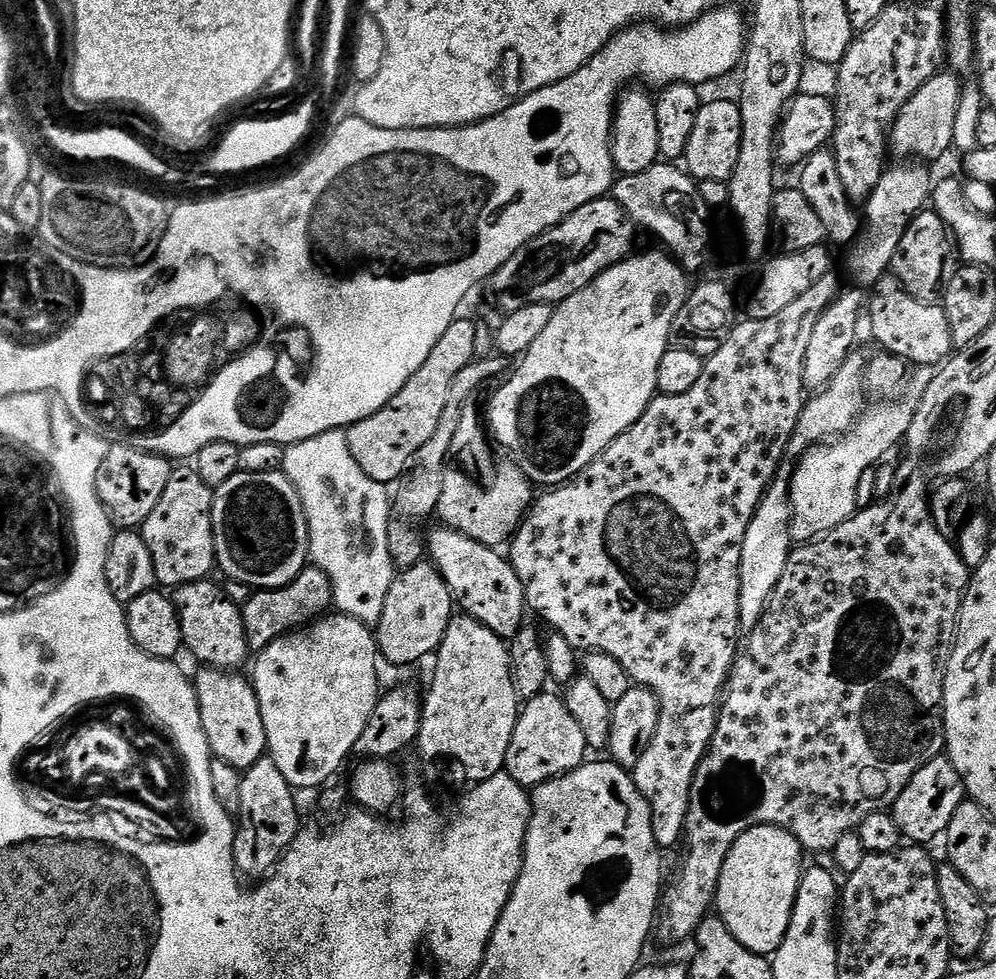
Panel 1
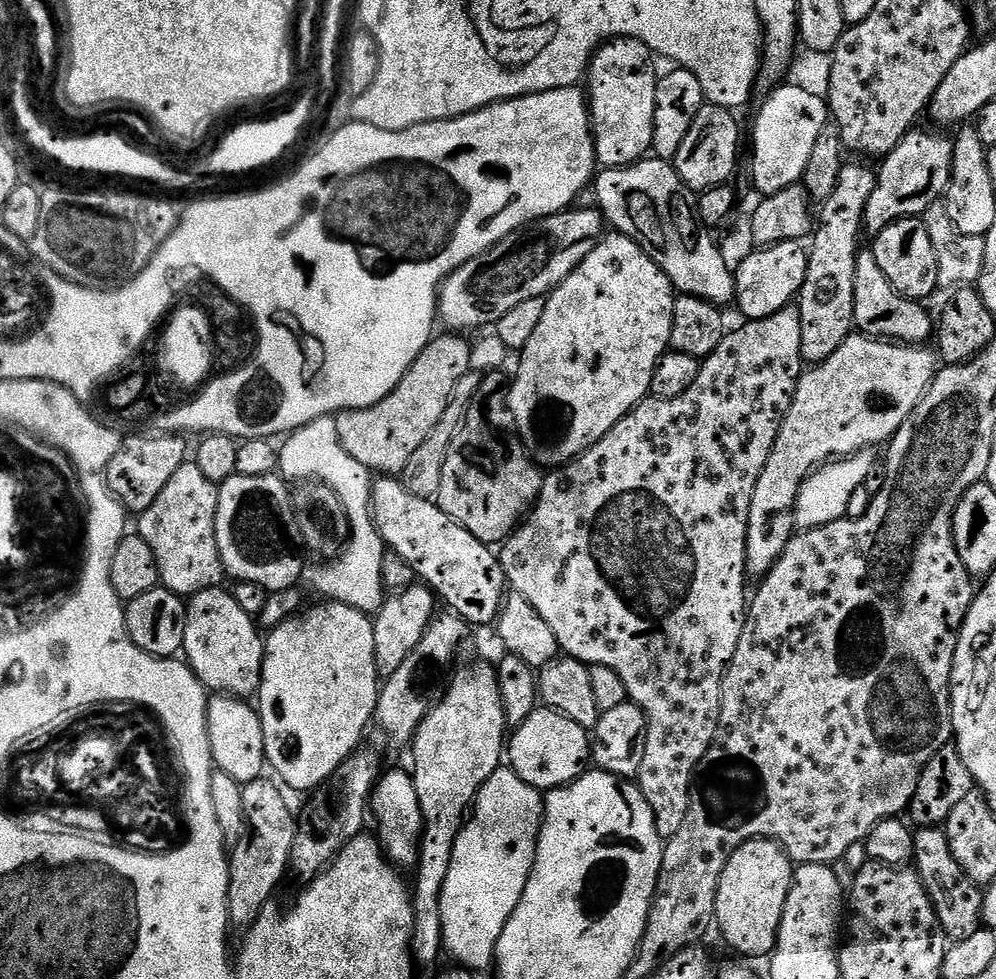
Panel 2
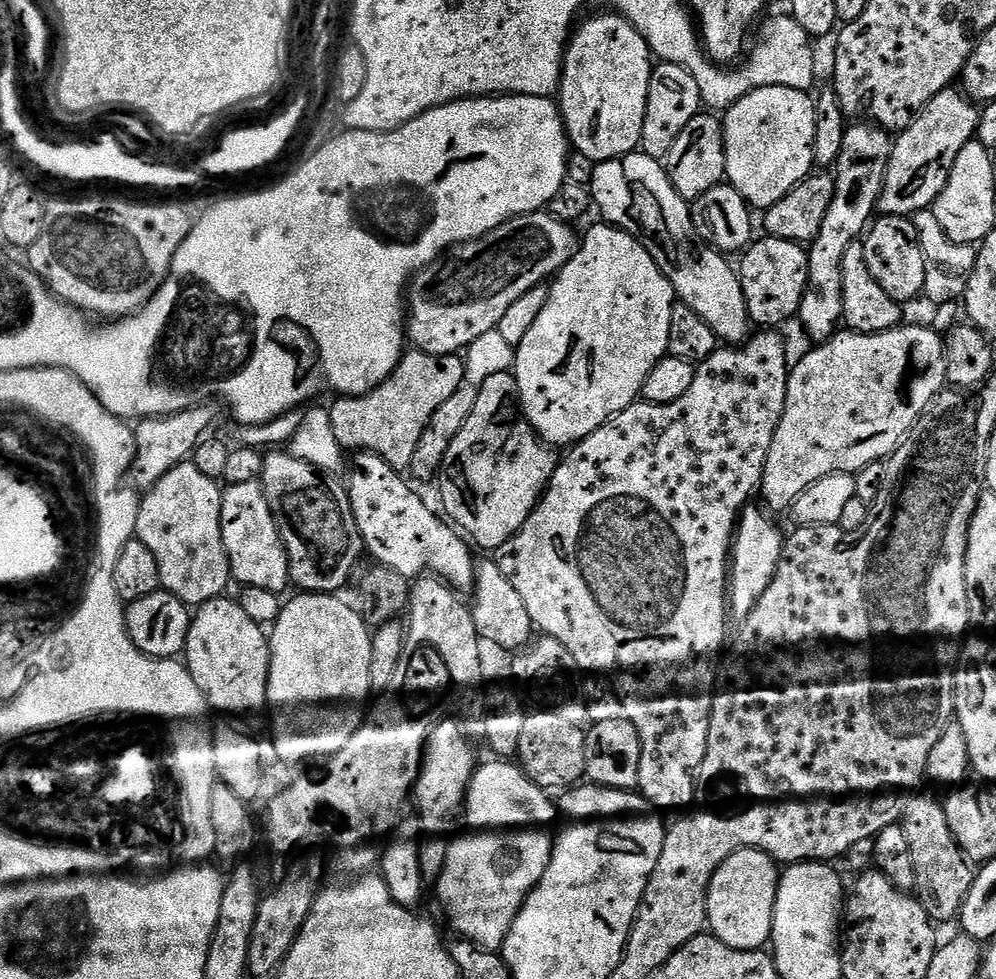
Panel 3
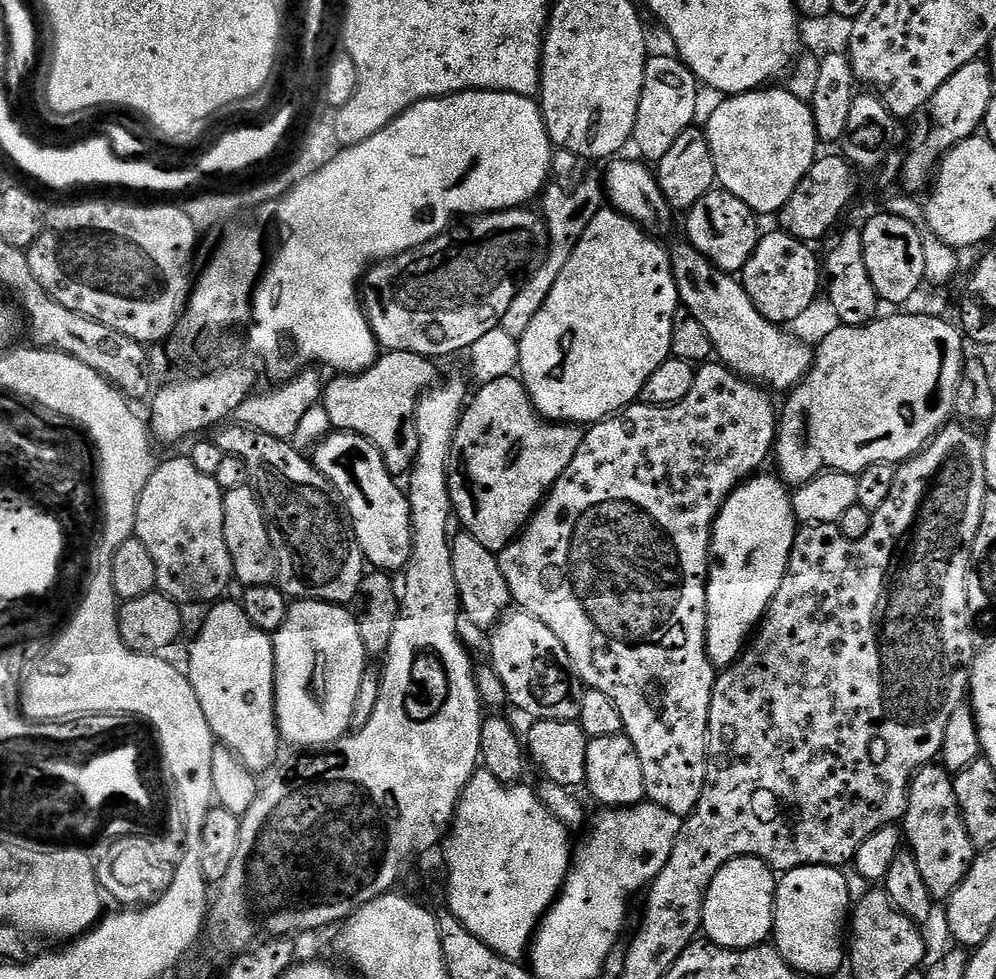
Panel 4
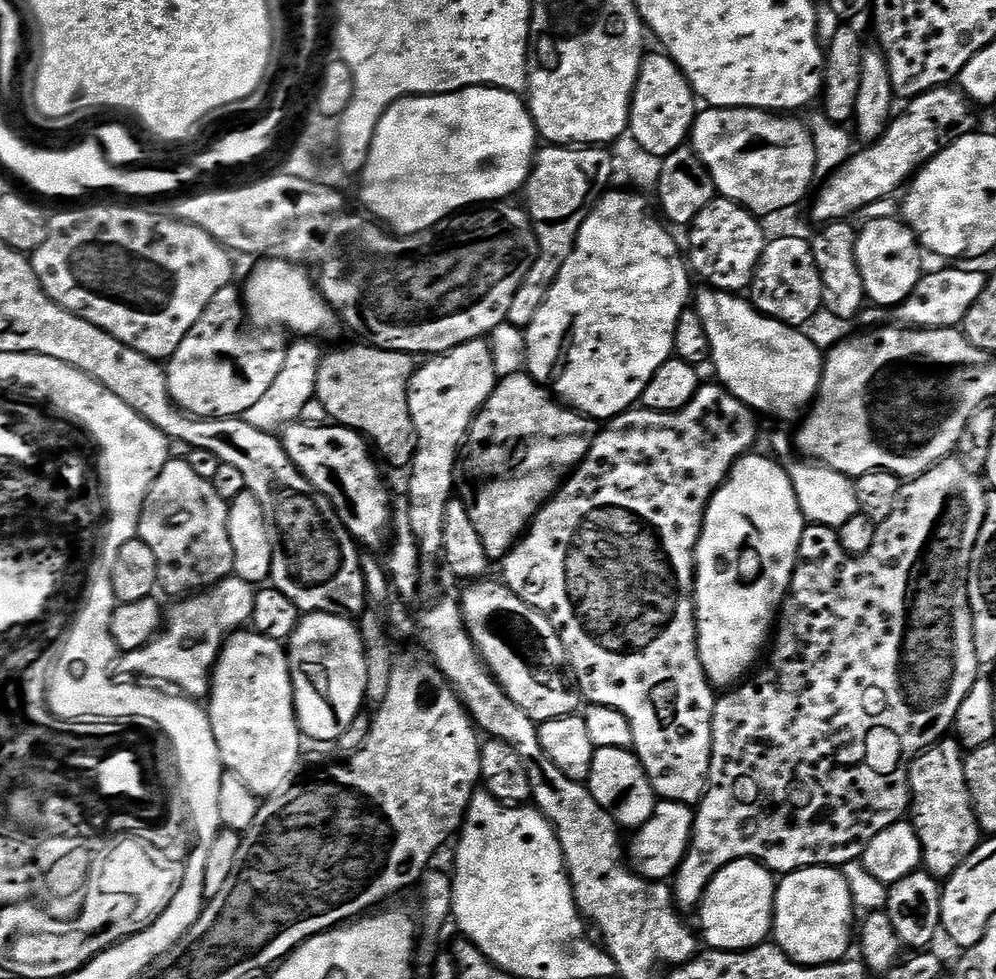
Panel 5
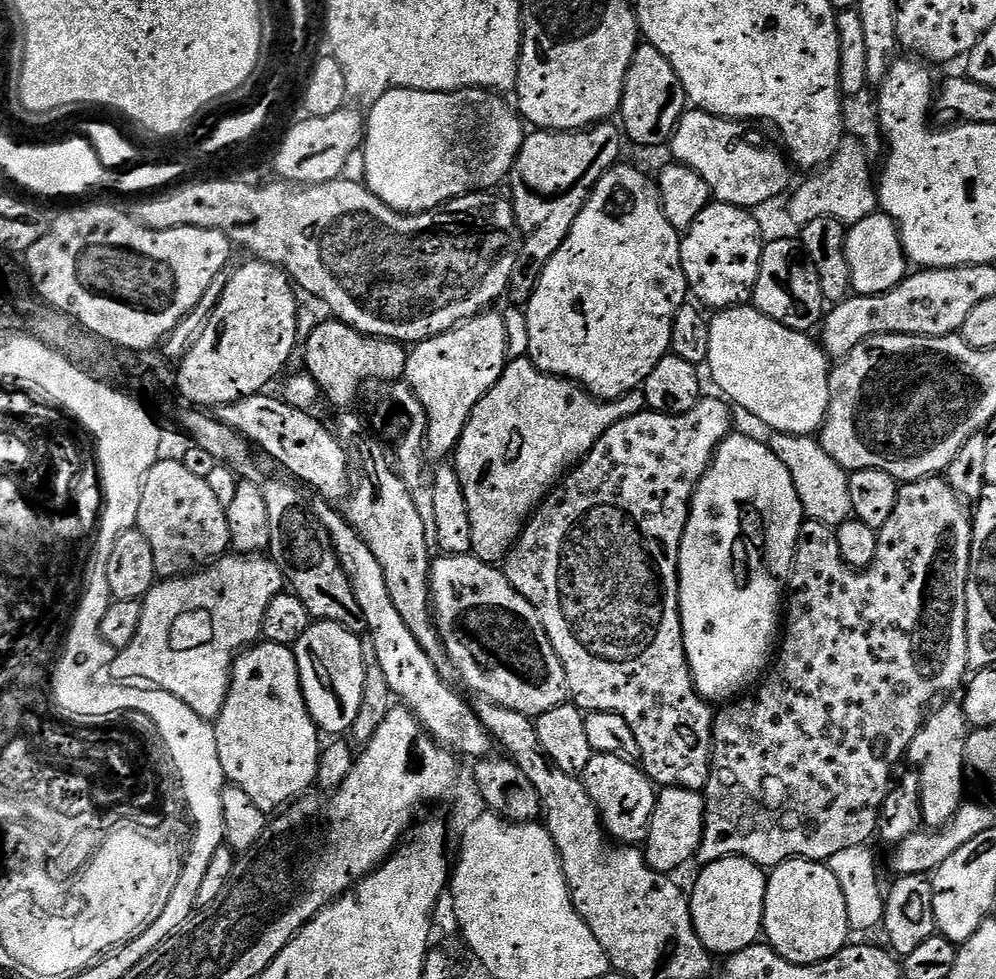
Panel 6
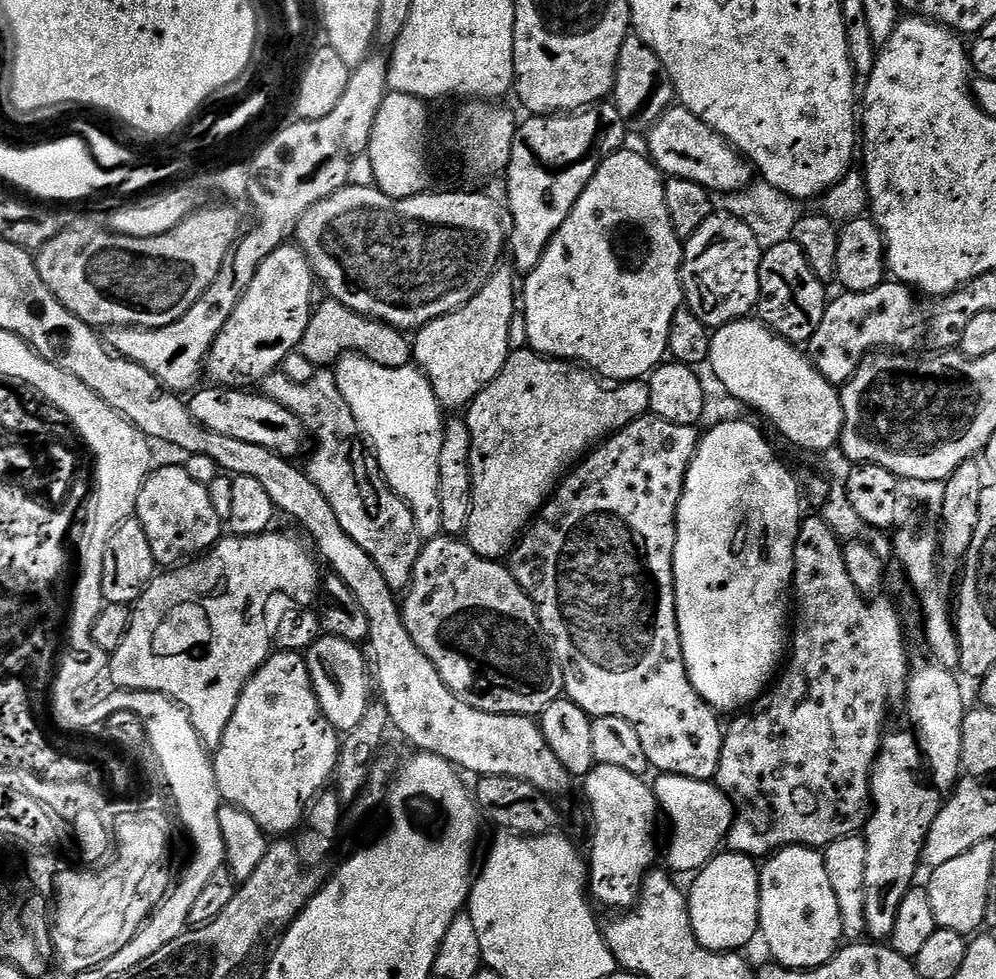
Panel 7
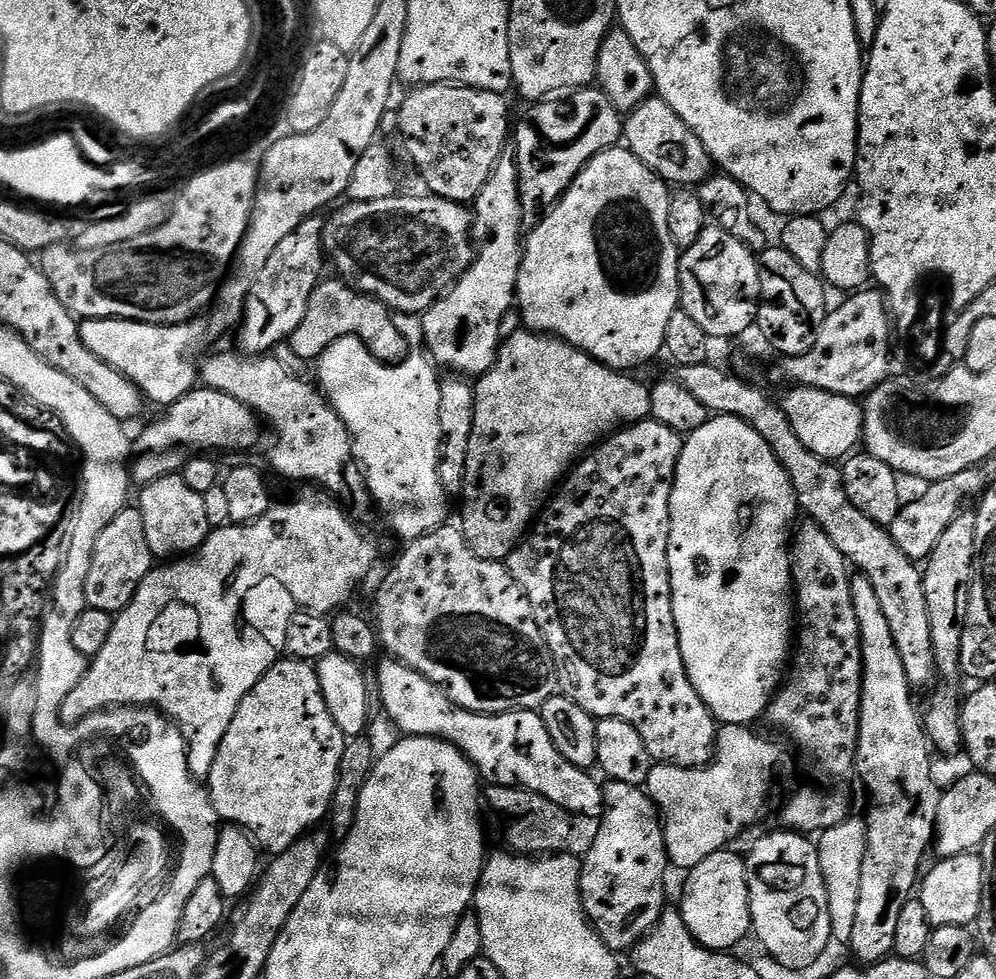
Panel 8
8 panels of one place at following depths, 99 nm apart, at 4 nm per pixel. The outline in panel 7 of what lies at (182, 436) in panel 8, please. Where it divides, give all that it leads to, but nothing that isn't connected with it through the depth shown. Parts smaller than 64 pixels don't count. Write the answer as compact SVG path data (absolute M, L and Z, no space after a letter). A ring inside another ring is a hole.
M201 387L193 391L187 401L192 417L203 428L215 430L217 434L226 434L226 438L239 438L241 442L254 442L254 446L266 446L266 450L279 456L296 458L303 450L304 440L306 441L304 423L286 406L274 402L256 390L208 387L212 388Z

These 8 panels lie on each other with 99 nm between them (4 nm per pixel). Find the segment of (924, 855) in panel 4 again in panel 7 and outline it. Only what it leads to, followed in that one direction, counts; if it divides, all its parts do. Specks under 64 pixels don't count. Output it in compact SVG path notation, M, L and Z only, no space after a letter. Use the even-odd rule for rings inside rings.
M913 655L910 660L908 678L908 716L916 720L914 735L924 754L924 762L930 773L930 780L937 789L955 789L964 772L962 758L962 722L966 705L964 705L964 688L956 681L957 673L951 667L935 659L923 660Z

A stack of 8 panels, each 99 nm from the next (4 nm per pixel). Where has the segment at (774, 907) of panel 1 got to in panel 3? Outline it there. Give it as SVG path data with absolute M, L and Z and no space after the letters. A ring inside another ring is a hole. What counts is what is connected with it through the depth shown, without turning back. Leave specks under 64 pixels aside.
M743 848L730 854L730 858L718 866L708 887L707 927L711 935L734 950L755 952L763 949L772 938L776 887L780 885L780 877L777 861L757 848Z

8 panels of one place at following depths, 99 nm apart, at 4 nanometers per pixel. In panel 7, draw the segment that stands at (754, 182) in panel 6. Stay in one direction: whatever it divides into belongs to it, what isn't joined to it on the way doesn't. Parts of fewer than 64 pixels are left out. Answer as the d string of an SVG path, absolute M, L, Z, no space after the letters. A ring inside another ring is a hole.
M682 106L669 108L664 117L652 125L647 136L647 151L665 177L677 176L693 180L717 195L741 193L753 183L754 170L747 159L724 136L713 132L710 126L706 126L706 122Z

